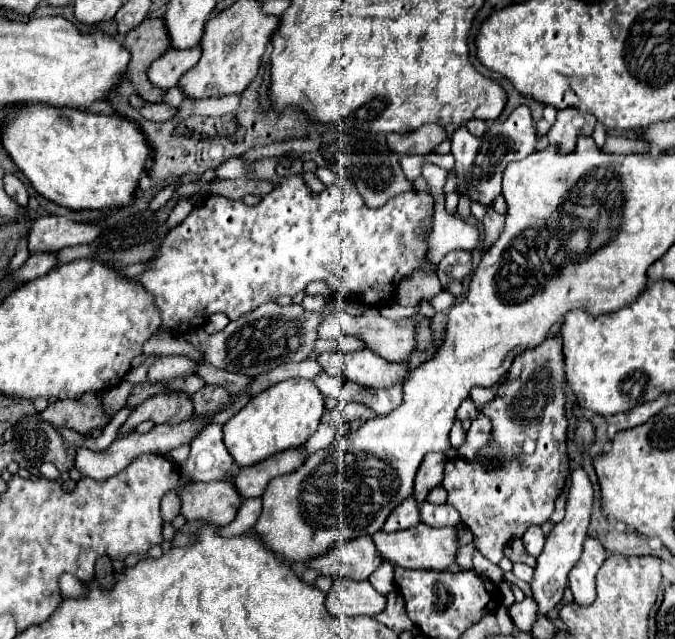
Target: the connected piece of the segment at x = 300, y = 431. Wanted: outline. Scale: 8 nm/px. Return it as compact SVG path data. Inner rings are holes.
M287 379L271 385L223 425L223 441L239 467L259 463L279 451L301 447L319 427L325 411L321 391L309 379Z

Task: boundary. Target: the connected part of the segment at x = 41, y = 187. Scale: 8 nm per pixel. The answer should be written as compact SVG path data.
M41 103L19 105L15 111L17 115L11 115L11 121L3 127L3 147L45 199L75 211L121 209L133 203L139 179L151 159L151 149L145 135L129 119L119 115L95 115L79 109L49 107Z

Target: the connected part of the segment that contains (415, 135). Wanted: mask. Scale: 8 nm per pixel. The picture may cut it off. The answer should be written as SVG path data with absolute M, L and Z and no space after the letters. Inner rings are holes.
M423 125L423 127L419 127L417 131L413 131L409 135L389 133L387 135L387 147L389 147L389 151L399 153L399 155L427 155L443 139L445 139L443 127Z

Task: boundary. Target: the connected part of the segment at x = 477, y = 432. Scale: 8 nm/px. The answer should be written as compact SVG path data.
M477 415L473 421L471 421L471 427L467 431L467 437L465 437L465 443L459 447L459 455L465 457L465 459L473 459L475 453L479 451L481 443L487 443L489 441L489 433L491 433L491 423L485 415Z

